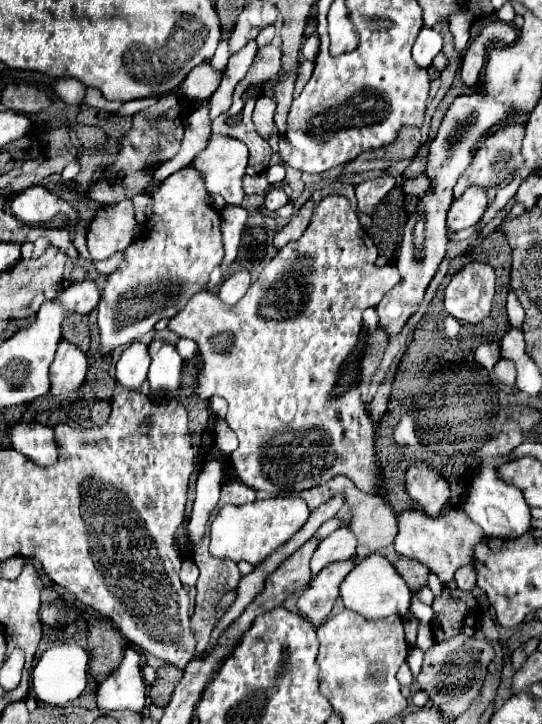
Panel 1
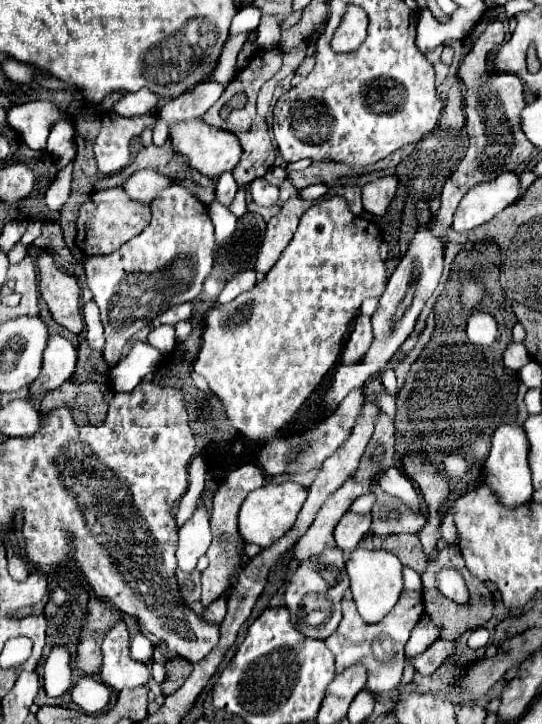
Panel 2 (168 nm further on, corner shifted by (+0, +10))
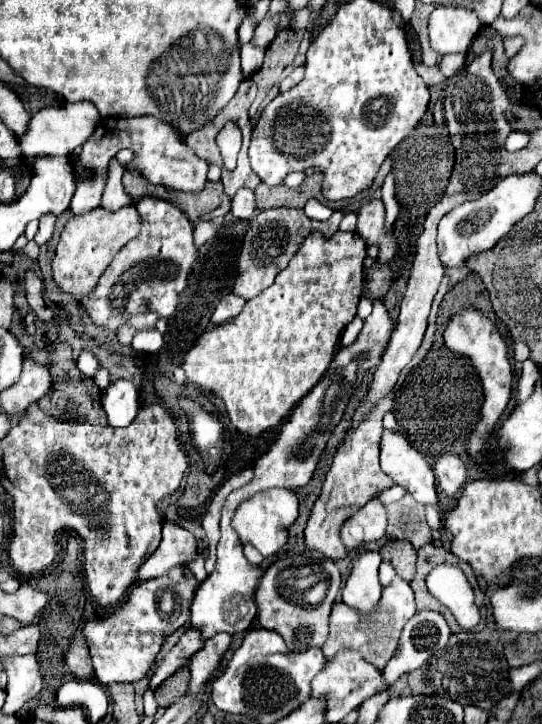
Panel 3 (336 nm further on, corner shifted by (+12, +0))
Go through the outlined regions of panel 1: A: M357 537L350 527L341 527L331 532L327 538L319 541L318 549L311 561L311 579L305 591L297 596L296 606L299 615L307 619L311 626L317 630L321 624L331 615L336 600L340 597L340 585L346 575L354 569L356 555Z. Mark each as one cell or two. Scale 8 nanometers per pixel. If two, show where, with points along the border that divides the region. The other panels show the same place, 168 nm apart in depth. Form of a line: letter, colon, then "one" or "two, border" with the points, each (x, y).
A: two, border (352, 559), (327, 563), (311, 577)

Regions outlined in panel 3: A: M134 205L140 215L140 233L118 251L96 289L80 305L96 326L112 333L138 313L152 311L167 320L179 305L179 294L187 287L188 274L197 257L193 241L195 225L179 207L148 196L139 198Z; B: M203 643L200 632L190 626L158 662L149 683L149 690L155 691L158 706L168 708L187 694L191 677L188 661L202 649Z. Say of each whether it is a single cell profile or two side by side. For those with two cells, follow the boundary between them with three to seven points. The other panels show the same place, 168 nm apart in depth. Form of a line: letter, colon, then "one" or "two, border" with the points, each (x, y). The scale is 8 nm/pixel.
A: one
B: two, border (186, 666), (180, 667), (170, 675), (155, 691)

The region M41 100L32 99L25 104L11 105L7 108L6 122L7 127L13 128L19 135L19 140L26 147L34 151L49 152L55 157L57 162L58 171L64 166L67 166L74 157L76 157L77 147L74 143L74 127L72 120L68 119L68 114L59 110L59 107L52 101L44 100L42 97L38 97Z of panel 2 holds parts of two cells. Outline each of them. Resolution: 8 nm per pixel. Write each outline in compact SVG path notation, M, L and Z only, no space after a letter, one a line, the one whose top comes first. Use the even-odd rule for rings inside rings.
M38 97L41 100L32 99L27 101L25 104L11 105L7 108L6 112L6 122L7 127L13 128L19 135L19 140L26 147L34 151L45 151L47 149L47 138L49 133L49 128L52 123L59 122L63 119L68 119L68 114L63 113L59 110L59 107L55 105L52 101L44 100L42 97Z
M70 119L52 123L49 128L46 150L55 157L58 171L76 157L77 147L73 137L74 127Z

